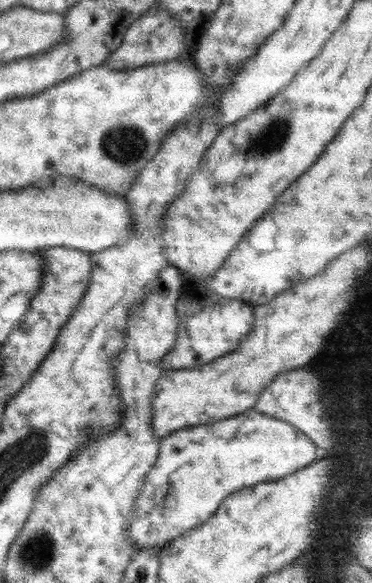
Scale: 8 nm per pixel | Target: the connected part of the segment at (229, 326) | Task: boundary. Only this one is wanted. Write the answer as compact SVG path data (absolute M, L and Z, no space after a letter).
M187 289L179 295L175 305L179 328L173 349L163 357L159 364L163 369L193 370L230 353L239 341L251 332L254 309L241 300L223 298L211 290Z

